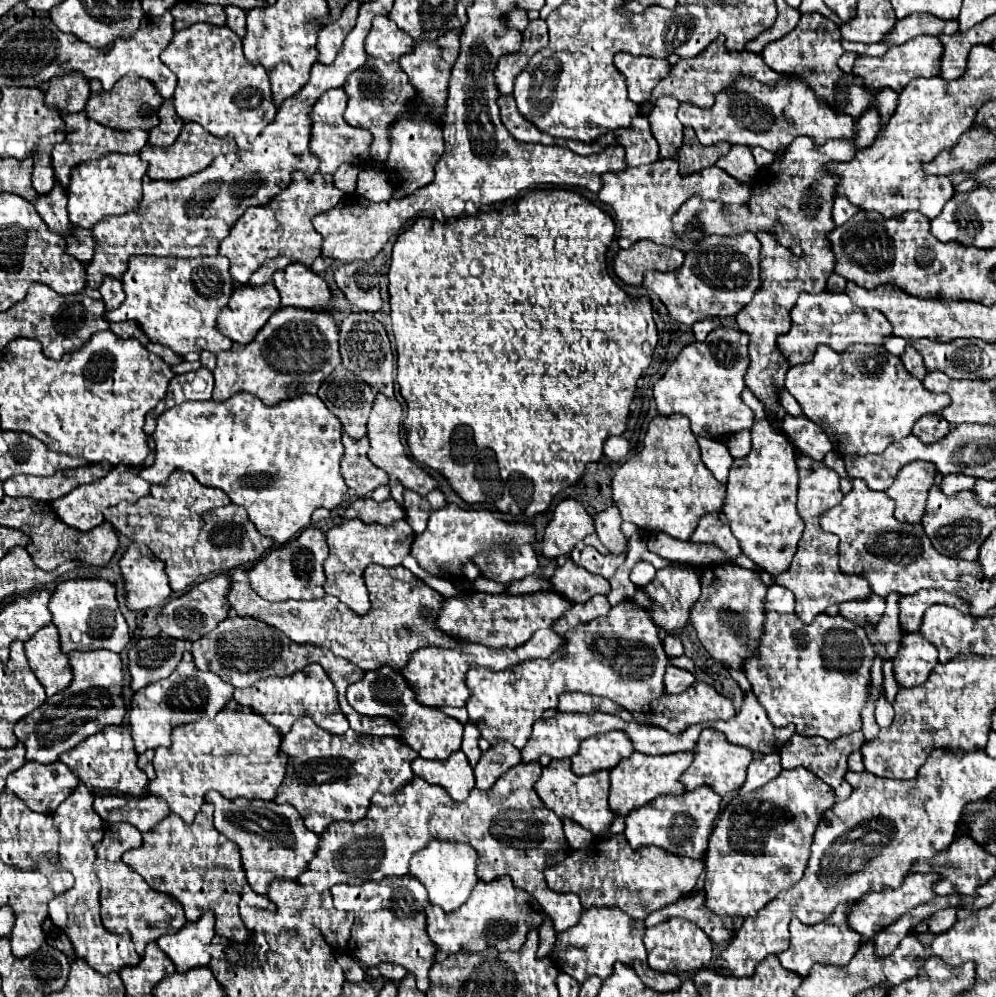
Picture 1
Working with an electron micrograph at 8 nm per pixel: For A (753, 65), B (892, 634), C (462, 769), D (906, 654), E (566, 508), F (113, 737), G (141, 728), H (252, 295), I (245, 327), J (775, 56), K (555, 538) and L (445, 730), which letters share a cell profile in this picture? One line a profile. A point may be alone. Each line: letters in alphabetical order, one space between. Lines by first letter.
A
B
C
D
E K
F
G
H I
J
L

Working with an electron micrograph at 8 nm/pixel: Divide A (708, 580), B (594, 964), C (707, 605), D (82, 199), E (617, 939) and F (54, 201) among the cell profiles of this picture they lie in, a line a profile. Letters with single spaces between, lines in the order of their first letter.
A C
B E
D
F

